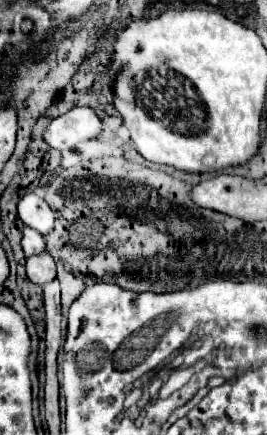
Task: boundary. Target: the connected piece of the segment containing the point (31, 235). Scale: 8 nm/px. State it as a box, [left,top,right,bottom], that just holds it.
[22,226,46,256]

